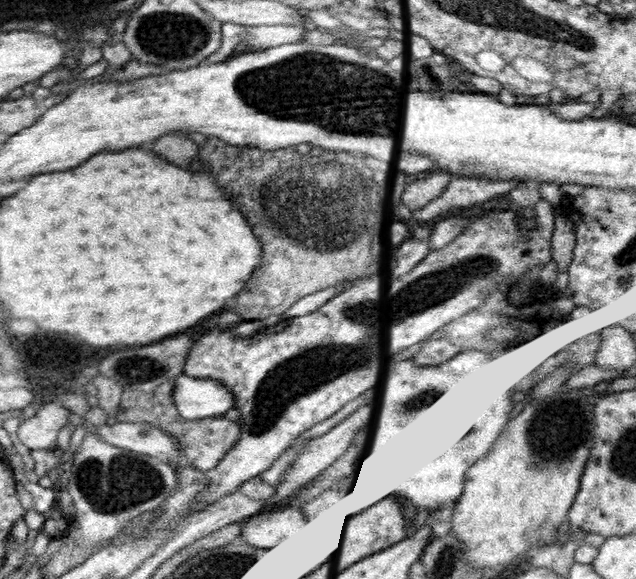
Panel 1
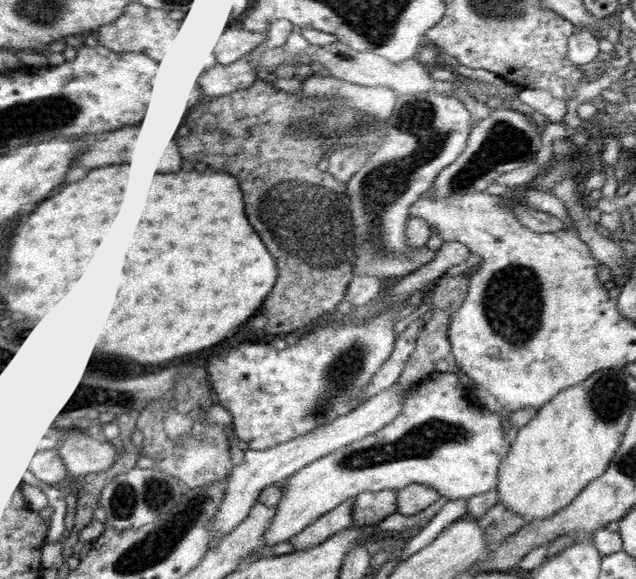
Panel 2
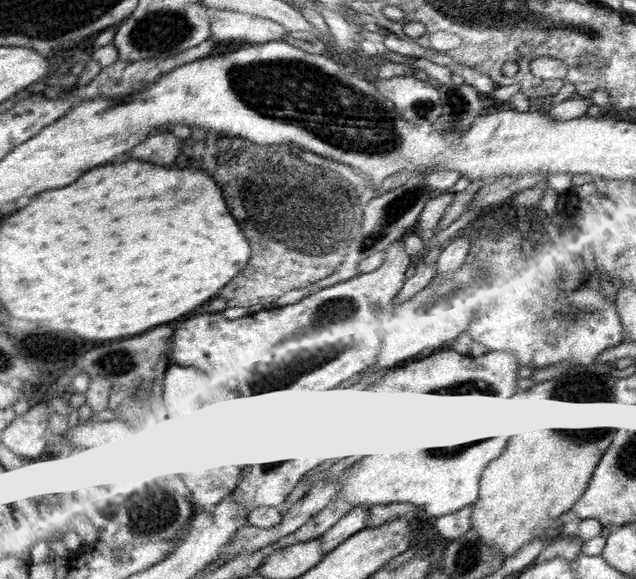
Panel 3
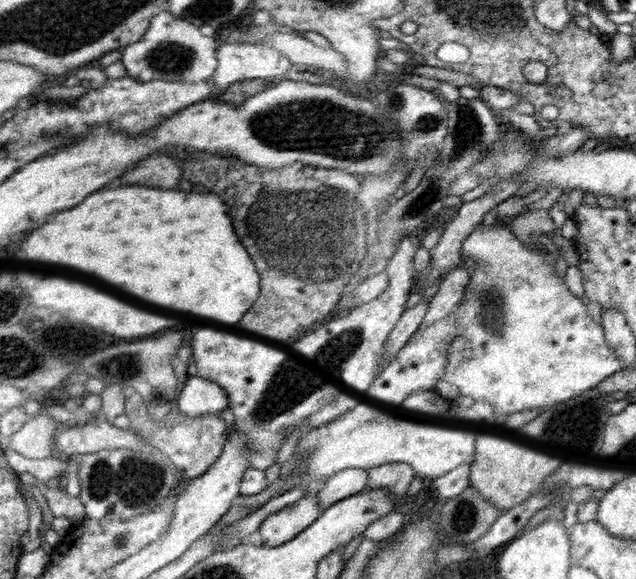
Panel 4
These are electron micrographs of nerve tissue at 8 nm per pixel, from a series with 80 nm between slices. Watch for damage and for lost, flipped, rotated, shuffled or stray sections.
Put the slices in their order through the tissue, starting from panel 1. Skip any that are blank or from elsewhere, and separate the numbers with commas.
1, 3, 4, 2

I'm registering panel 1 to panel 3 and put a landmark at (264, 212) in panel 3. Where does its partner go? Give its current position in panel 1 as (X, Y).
(279, 210)

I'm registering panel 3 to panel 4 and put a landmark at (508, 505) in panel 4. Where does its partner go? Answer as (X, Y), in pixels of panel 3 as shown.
(516, 539)

